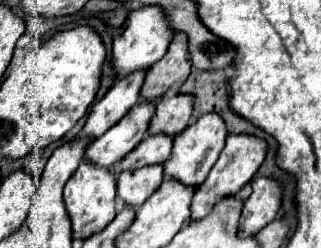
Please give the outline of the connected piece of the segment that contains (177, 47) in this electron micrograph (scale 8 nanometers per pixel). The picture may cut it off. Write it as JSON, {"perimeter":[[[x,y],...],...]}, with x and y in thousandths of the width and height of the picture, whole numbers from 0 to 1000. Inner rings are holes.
{"perimeter":[[[551,125],[539,141],[539,165],[533,165],[520,214],[508,222],[508,238],[495,238],[495,254],[483,254],[464,278],[458,319],[445,335],[439,399],[502,391],[545,327],[576,327],[589,286],[595,286],[589,165],[570,125]]]}

